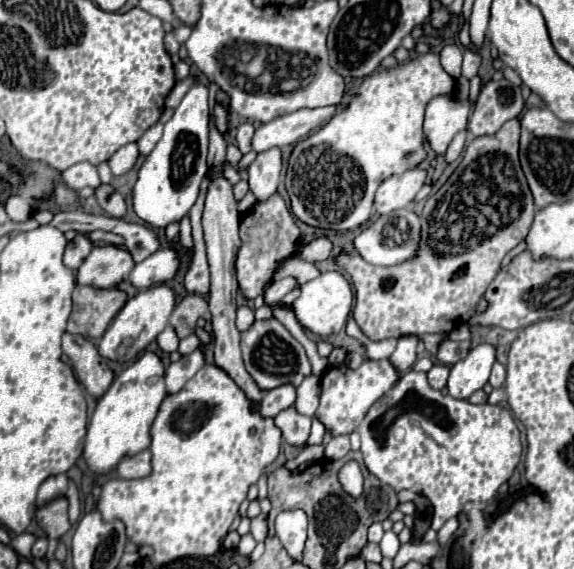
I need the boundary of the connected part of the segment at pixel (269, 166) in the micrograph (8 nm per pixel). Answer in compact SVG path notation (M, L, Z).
M268 149L264 153L258 153L256 161L248 167L250 191L256 195L258 201L268 201L276 193L280 169L282 169L280 149Z

